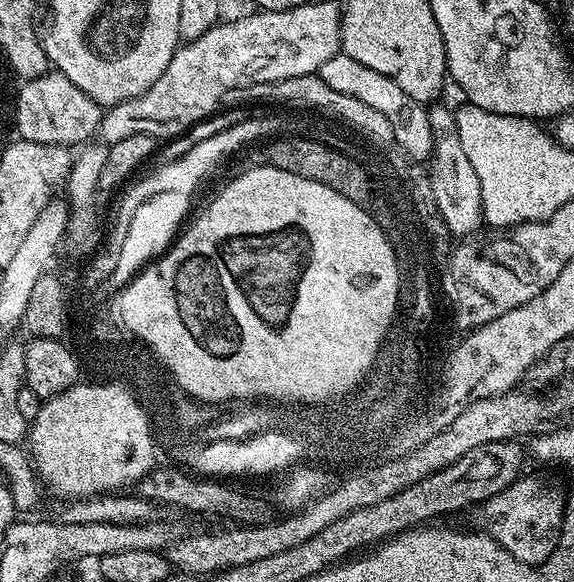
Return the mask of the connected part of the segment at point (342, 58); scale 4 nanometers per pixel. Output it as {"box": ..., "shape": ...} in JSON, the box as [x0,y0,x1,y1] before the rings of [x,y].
{"box":[319,53,433,161],"shape":[[[344,53],[331,57],[331,61],[323,61],[319,74],[326,85],[331,85],[331,89],[347,93],[355,97],[355,101],[363,101],[363,105],[371,105],[371,109],[383,113],[383,117],[391,121],[393,142],[410,160],[425,161],[432,156],[433,130],[428,110],[407,97],[407,93],[403,93],[403,89],[399,89],[391,77],[383,77],[383,73],[375,73],[375,69],[367,69],[367,65],[362,65],[360,61],[355,61],[355,57],[347,57]]]}

